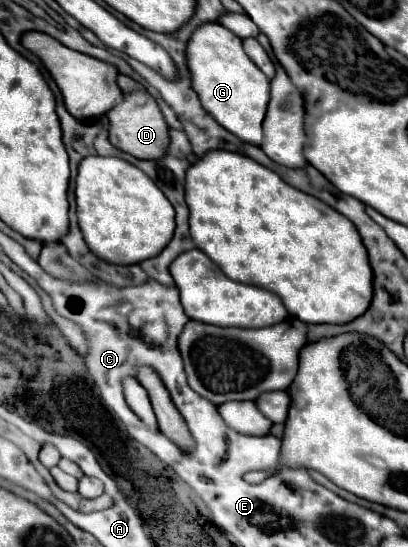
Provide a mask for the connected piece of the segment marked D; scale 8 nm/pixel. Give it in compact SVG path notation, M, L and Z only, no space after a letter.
M119 75L117 83L123 91L123 101L107 113L111 123L109 141L137 159L161 159L169 147L169 125L165 123L157 101L143 89L143 85L139 85L127 75Z

